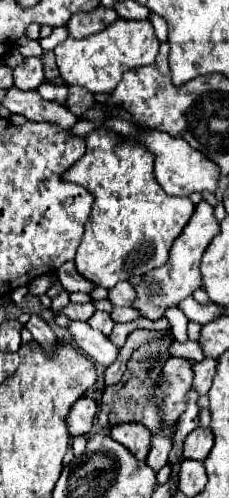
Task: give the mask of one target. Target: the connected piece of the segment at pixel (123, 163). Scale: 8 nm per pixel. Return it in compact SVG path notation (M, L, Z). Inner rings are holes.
M96 129L86 135L86 153L64 173L66 181L78 183L94 197L82 243L76 253L76 269L94 285L112 289L118 281L144 275L168 261L174 239L194 213L188 197L170 197L152 173L154 157L142 145L118 139L114 131Z

